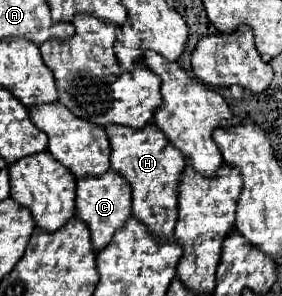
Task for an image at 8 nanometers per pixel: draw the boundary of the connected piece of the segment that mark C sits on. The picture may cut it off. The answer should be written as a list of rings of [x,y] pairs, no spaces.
[[[109,169],[99,177],[77,179],[77,217],[87,221],[91,231],[91,243],[97,251],[111,241],[113,233],[125,223],[129,215],[131,215],[131,187],[129,181],[115,169]]]

